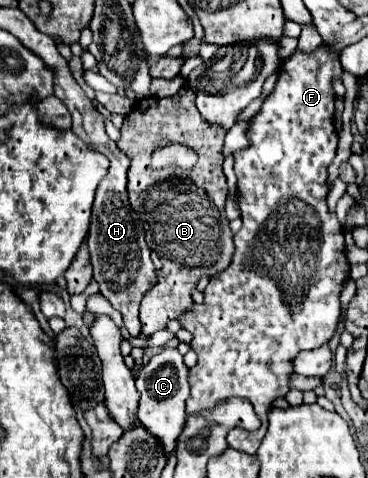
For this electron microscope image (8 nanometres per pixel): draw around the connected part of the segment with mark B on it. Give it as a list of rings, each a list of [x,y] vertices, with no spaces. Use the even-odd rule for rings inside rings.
[[[181,89],[167,99],[141,99],[135,109],[125,117],[119,149],[131,159],[127,193],[131,207],[147,225],[147,245],[161,257],[163,267],[157,271],[157,283],[143,295],[139,307],[141,332],[152,335],[165,329],[171,319],[179,319],[195,303],[191,291],[203,275],[215,275],[223,271],[233,257],[233,233],[225,217],[227,183],[223,175],[223,147],[225,129],[209,123],[195,107],[195,93]],[[163,143],[185,143],[199,155],[195,171],[153,169],[149,165],[151,151]],[[195,203],[195,207],[191,207]]]

